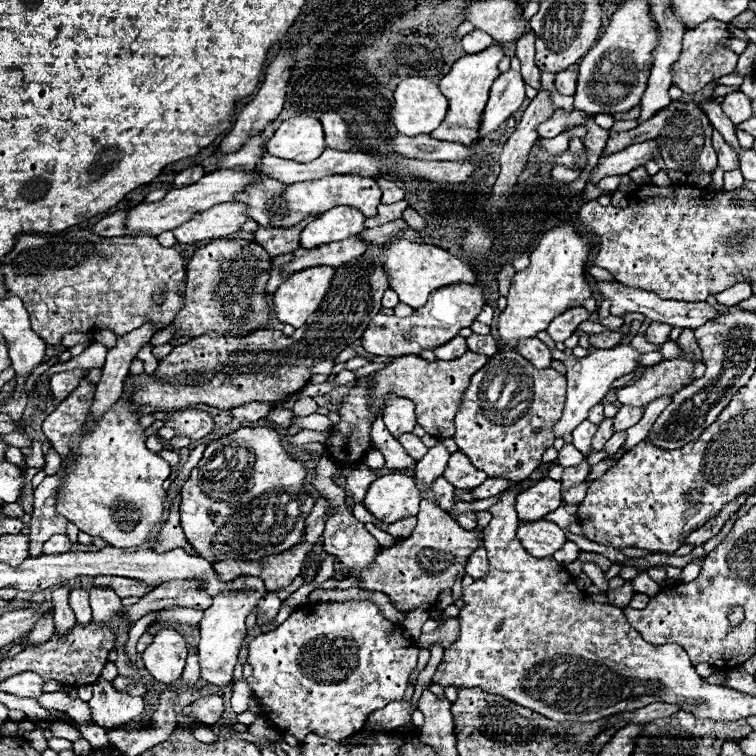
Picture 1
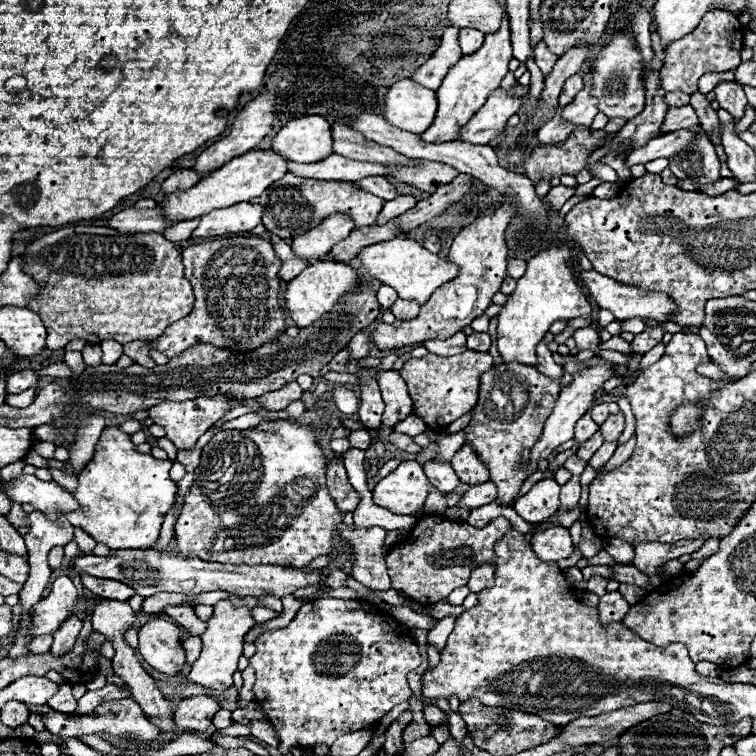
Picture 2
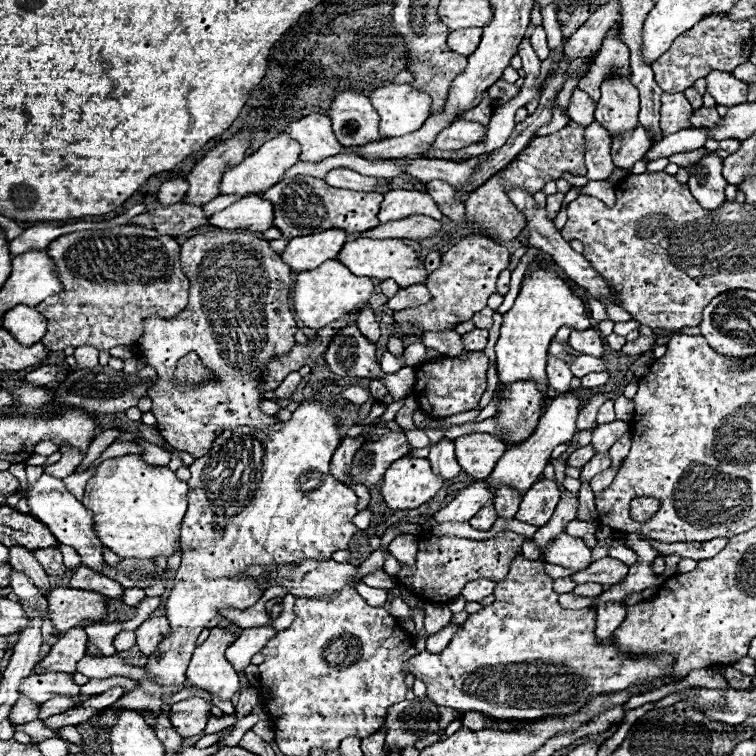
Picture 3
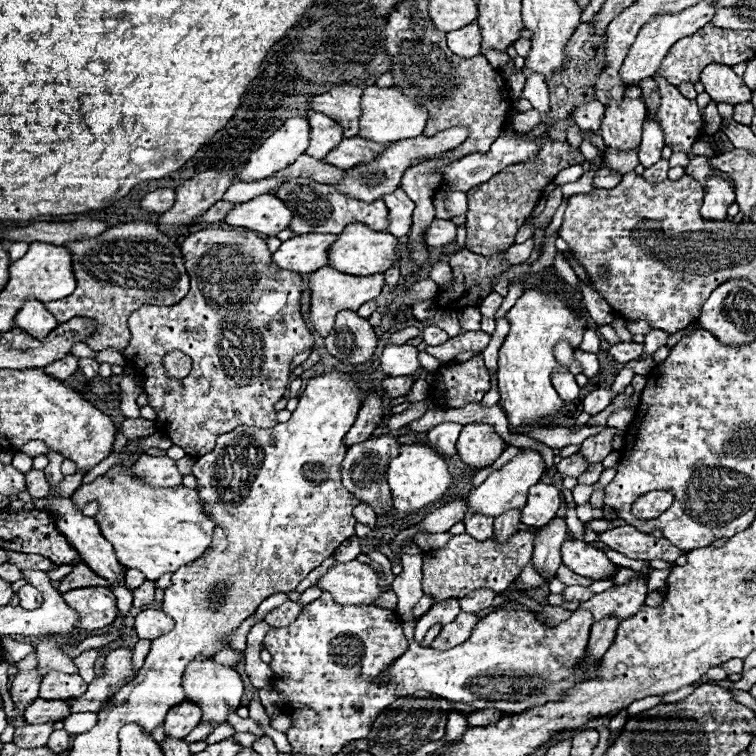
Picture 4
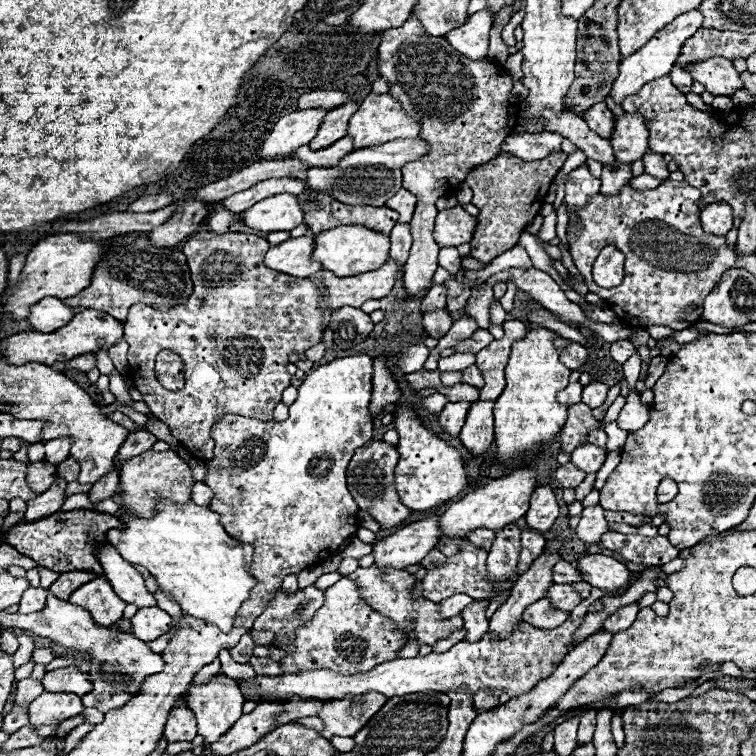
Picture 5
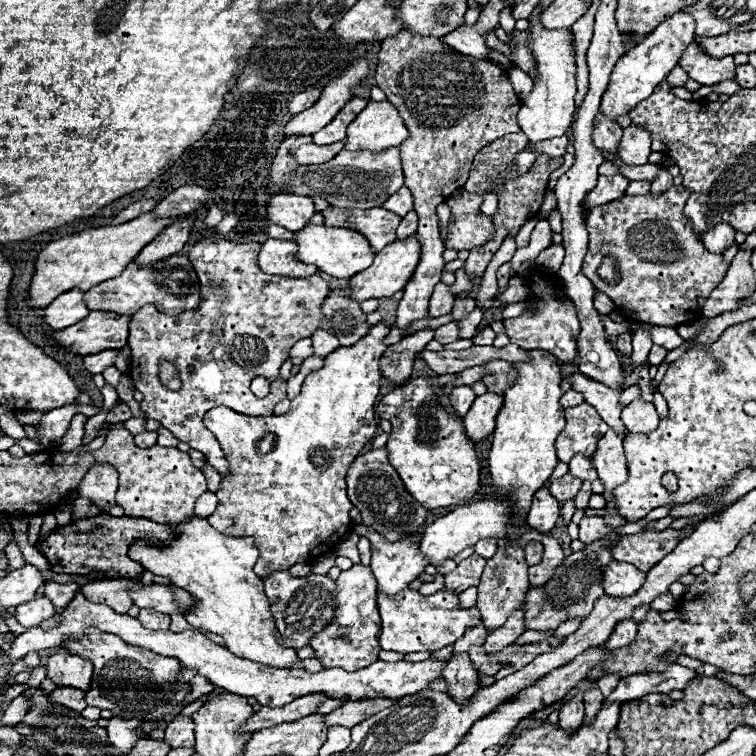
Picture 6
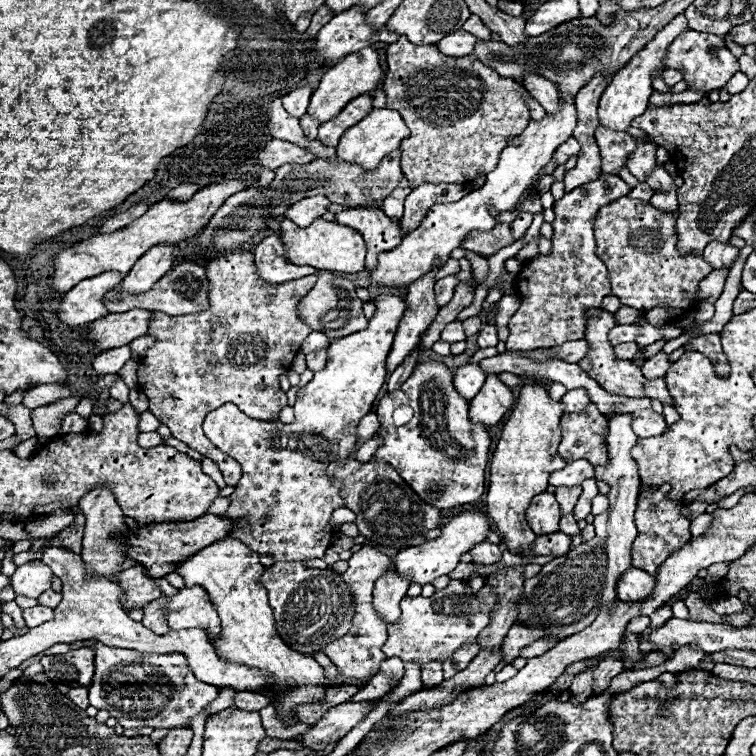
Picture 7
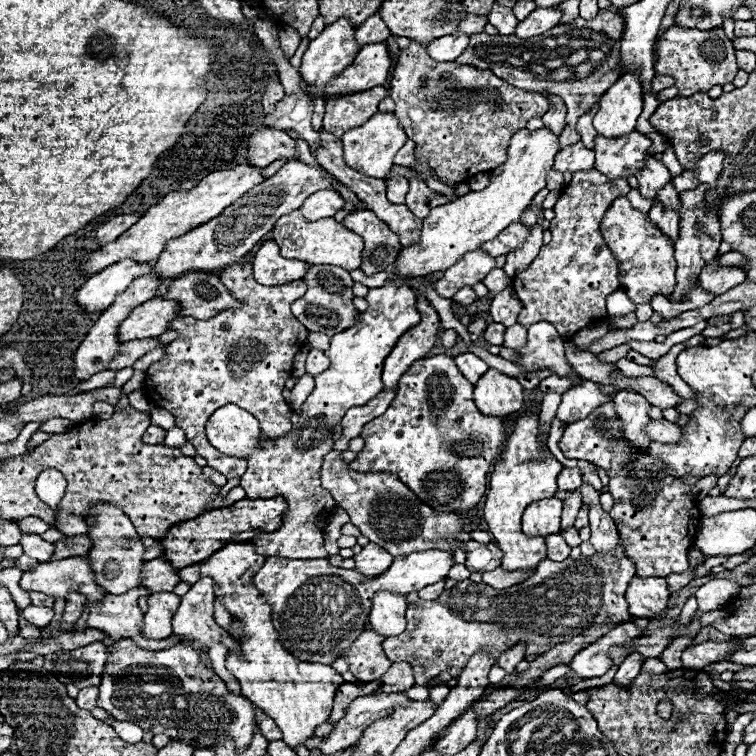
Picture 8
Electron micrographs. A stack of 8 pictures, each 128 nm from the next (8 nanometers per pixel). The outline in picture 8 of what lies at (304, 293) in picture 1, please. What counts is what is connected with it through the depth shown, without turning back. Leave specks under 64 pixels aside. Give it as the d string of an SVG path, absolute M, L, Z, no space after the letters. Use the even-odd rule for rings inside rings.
M548 128L536 132L530 130L516 132L510 140L504 170L496 178L492 178L484 190L468 192L456 202L432 208L432 212L424 218L420 242L402 248L398 260L394 262L394 274L406 278L448 270L466 252L478 250L480 244L492 240L504 228L518 222L520 214L530 206L534 196L546 186L546 174L552 168L556 154L558 154L558 138Z

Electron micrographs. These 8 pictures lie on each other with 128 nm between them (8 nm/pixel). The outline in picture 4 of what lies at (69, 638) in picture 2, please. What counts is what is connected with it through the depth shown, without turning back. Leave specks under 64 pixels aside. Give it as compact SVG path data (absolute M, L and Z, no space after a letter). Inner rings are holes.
M36 670L16 674L12 688L10 688L10 696L12 696L12 702L14 702L18 716L22 716L24 708L28 708L28 704L32 704L32 700L38 698L36 696L38 684L40 684L40 676L38 676Z

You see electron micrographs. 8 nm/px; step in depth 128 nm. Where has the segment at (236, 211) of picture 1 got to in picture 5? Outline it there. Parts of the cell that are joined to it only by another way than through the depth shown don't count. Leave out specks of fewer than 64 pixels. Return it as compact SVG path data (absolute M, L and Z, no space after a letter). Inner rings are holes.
M276 194L250 206L242 222L260 232L290 232L304 222L304 210L294 194Z

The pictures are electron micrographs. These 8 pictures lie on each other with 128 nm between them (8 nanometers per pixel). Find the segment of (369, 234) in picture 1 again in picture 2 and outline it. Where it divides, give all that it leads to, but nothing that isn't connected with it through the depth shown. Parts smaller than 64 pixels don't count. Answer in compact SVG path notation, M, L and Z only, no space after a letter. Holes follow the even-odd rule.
M460 174L456 180L452 180L452 184L446 184L444 188L438 188L430 198L420 200L412 210L408 210L406 214L400 216L402 230L408 232L408 230L428 222L430 218L442 214L450 204L458 202L472 188L472 180L474 178L470 174Z

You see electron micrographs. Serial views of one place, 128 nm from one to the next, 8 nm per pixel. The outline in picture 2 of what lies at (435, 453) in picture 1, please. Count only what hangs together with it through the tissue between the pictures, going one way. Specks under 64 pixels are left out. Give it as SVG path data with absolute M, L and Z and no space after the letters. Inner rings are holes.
M460 430L456 434L450 434L450 436L442 436L438 438L438 450L436 450L436 456L434 458L440 458L440 460L450 460L456 450L466 442L466 430ZM432 488L430 490L430 494L428 494L428 500L426 500L426 506L424 506L430 514L444 514L444 510L446 510L446 500L444 500L444 496L436 490L436 488Z

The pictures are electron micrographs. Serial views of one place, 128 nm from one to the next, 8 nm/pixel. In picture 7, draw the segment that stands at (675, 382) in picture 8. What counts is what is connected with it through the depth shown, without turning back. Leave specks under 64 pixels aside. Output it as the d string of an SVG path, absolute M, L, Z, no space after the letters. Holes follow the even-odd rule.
M658 352L656 356L652 356L650 360L646 360L642 364L642 372L650 380L654 380L654 378L666 378L668 370L670 370L670 362L668 362L668 356L662 354L662 352Z

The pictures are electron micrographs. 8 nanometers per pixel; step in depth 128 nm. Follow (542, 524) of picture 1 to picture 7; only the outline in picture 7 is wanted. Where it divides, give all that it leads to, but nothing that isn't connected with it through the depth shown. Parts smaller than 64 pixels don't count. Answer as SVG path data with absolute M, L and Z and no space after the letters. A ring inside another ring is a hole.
M630 568L620 578L620 582L616 586L616 592L618 592L618 598L622 602L640 602L640 600L646 600L654 592L654 586L656 586L654 576L650 576L644 570Z

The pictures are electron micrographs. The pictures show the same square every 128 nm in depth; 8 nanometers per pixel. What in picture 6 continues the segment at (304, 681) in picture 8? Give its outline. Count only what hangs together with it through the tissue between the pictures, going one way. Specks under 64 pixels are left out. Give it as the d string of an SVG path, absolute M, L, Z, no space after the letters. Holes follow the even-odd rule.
M192 516L180 524L172 524L180 532L178 540L168 546L146 546L136 542L130 548L132 560L138 560L146 570L156 576L168 576L172 586L188 590L198 606L186 614L188 624L194 628L204 628L212 634L224 638L226 648L240 658L260 662L270 668L290 668L300 658L296 650L286 648L278 642L270 604L264 596L262 578L254 574L254 564L258 560L258 548L252 538L230 538L214 530L206 518Z

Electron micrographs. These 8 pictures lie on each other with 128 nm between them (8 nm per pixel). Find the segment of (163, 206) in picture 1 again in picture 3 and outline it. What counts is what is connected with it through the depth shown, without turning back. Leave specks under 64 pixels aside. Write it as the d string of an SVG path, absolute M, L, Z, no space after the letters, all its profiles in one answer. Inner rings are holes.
M278 134L276 138L264 142L254 154L244 158L238 166L230 168L222 176L222 194L262 194L266 192L272 184L280 182L282 174L298 162L300 156L300 144L290 138L288 134Z

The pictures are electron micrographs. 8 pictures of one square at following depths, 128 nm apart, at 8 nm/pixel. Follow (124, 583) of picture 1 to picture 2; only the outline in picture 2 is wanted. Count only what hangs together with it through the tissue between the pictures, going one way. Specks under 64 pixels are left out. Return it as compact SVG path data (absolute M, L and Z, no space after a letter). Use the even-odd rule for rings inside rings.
M80 576L80 582L90 592L98 594L100 598L108 598L108 600L124 600L126 602L128 598L132 598L136 594L132 588L128 588L126 584L120 584L118 580L96 580L94 576Z

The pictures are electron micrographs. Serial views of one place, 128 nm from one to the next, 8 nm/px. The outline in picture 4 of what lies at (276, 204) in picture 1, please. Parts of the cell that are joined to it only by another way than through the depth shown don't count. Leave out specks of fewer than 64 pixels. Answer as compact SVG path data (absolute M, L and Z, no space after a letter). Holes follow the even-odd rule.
M292 180L292 182L284 182L278 188L276 194L280 200L284 200L288 204L288 208L294 214L294 220L290 224L290 230L294 230L296 234L304 234L304 232L324 232L324 234L340 234L348 224L366 224L372 230L386 230L388 228L388 208L382 200L376 200L372 204L348 198L344 194L340 194L338 190L334 190L332 186L314 182L314 180Z

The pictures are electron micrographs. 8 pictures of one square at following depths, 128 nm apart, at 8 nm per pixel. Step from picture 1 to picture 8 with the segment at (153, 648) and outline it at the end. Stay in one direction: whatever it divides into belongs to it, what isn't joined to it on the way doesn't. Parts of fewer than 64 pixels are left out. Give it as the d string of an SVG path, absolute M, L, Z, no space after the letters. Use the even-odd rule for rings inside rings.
M156 592L148 598L148 610L142 616L142 632L148 638L162 640L172 634L172 616L178 610L180 596L174 592Z

